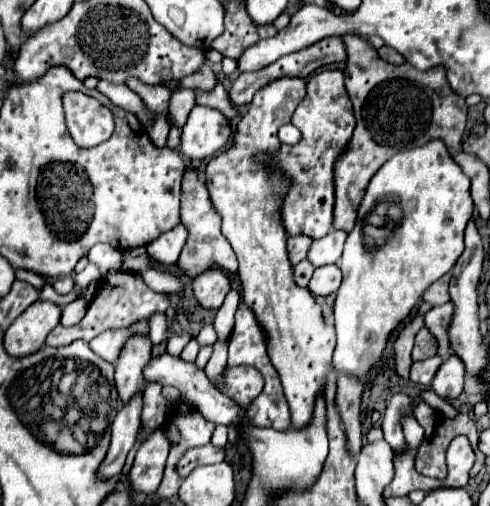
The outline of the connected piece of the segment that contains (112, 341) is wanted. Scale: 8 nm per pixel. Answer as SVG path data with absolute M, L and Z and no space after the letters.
M138 321L136 325L130 325L128 329L114 329L114 331L104 331L98 337L94 337L88 345L90 349L106 359L108 363L116 363L116 357L124 345L124 341L132 333L148 333L148 321Z

